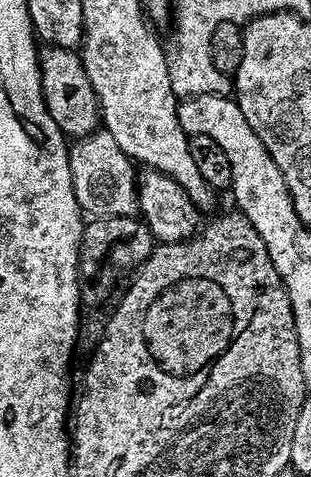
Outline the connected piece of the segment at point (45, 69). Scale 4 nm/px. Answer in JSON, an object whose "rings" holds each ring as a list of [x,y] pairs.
{"rings":[[[44,46],[40,53],[40,77],[46,108],[50,110],[50,118],[58,122],[65,137],[79,138],[88,136],[101,127],[100,103],[96,97],[94,86],[90,86],[90,78],[86,78],[84,63],[80,61],[79,51],[71,48],[53,48]]]}

